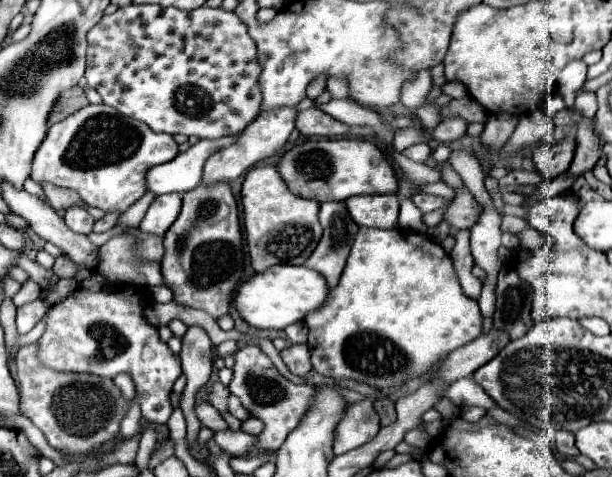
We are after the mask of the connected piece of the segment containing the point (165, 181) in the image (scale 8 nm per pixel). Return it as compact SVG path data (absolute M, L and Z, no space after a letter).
M236 138L200 140L186 152L178 154L166 164L158 164L146 172L146 190L160 196L170 192L184 194L202 182L202 166L208 156L226 148Z

